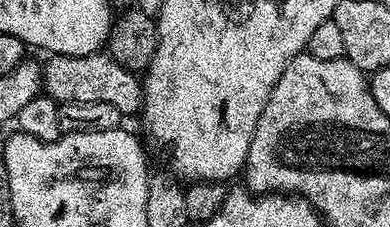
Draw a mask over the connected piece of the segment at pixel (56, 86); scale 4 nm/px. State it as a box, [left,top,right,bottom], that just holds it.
[41,52,143,116]

